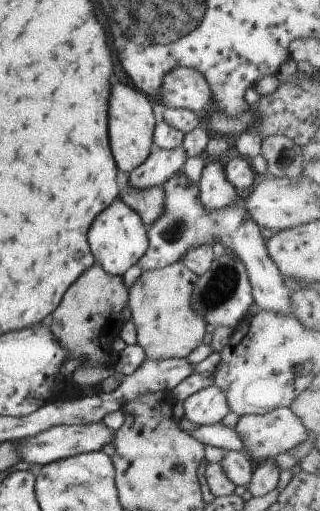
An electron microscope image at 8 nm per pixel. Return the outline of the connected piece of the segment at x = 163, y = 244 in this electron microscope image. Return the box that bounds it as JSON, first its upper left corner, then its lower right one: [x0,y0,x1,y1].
[137,170,291,315]

